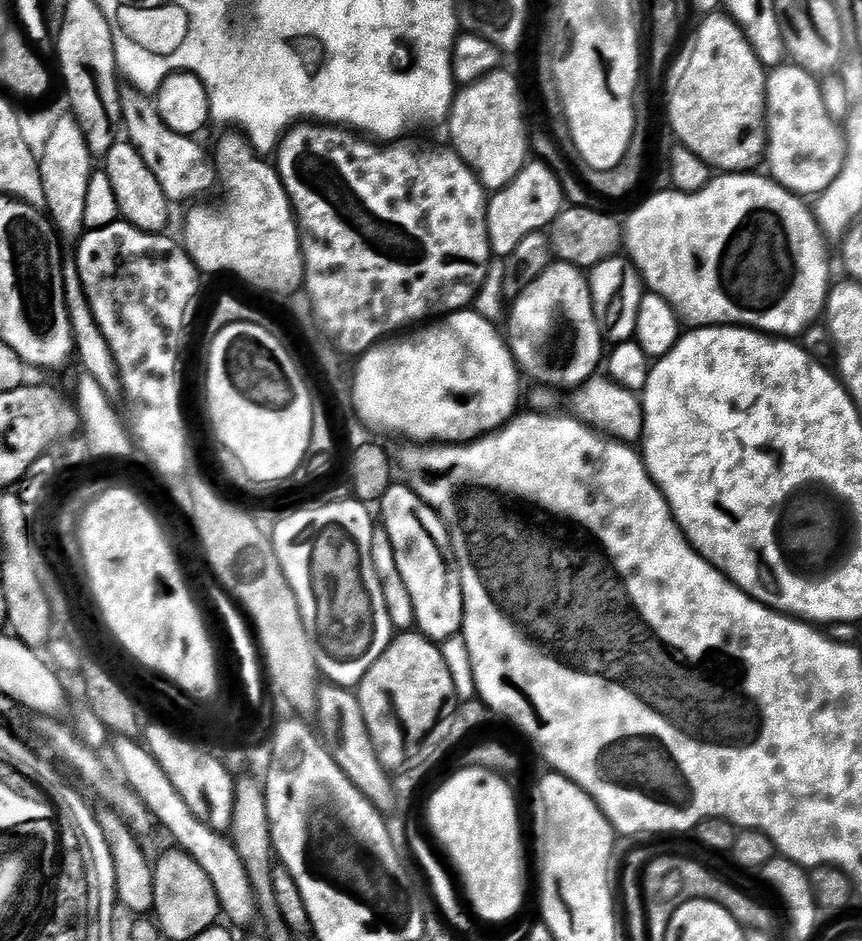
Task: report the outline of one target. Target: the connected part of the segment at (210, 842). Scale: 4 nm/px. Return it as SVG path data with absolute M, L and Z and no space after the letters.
M112 736L110 748L111 744L113 756L111 759L114 764L116 759L115 767L119 775L124 777L126 783L134 790L134 794L142 798L142 802L156 819L157 825L161 829L165 828L176 839L175 847L190 858L194 858L194 862L198 862L198 866L206 870L206 878L210 878L218 894L221 913L225 917L229 916L236 924L248 924L252 919L256 920L258 913L255 892L251 888L246 866L243 865L243 860L239 857L238 850L235 849L231 839L225 833L223 836L220 833L222 831L217 830L213 825L202 822L195 816L194 811L190 810L183 801L182 794L175 788L174 782L167 777L163 763L157 757L155 760L143 748L140 740Z

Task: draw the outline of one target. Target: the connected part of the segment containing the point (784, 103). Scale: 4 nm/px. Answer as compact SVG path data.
M802 67L771 69L766 76L766 160L771 179L801 198L816 198L838 177L845 157L845 133L826 114L820 80Z

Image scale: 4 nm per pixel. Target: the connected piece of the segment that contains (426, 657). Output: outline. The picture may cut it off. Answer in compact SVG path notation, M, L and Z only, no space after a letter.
M416 630L401 632L393 639L362 678L358 695L378 758L392 774L405 771L404 759L417 755L416 747L435 730L440 715L441 720L445 715L444 707L457 699L443 647Z

